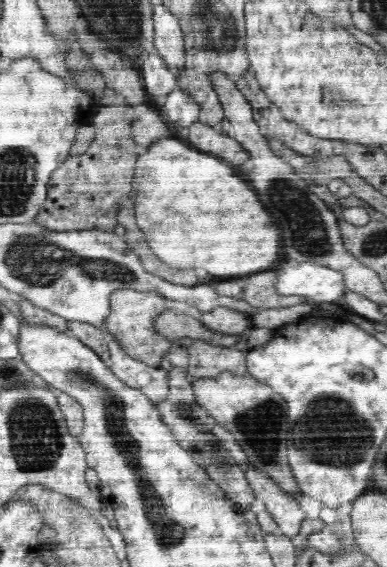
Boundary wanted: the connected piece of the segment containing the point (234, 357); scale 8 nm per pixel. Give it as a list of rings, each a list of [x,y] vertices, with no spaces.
[[[198,339],[188,350],[187,378],[192,382],[196,379],[218,376],[218,373],[226,369],[238,375],[247,374],[245,352],[240,352],[238,348],[215,345]]]

